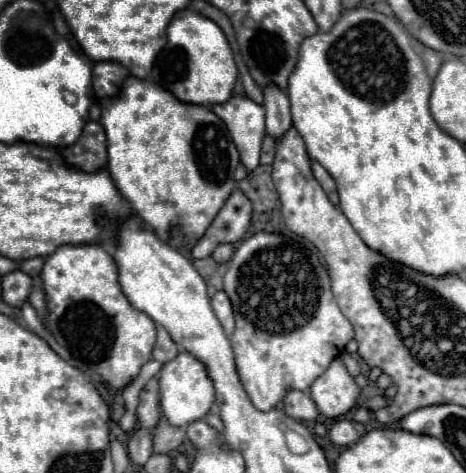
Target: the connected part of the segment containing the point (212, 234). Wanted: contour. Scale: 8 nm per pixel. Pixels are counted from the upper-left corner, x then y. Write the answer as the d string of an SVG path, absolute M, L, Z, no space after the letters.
M233 189L217 217L211 221L201 239L195 241L191 253L195 259L209 257L219 243L237 243L249 229L251 201L241 189Z

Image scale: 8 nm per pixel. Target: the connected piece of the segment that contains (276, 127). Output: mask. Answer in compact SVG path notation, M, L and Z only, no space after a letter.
M275 83L265 85L263 97L265 97L263 107L265 107L265 119L267 119L267 133L277 139L279 135L283 135L291 127L289 97Z

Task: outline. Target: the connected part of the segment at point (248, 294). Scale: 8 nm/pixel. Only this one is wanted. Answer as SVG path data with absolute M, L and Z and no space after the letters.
M257 231L245 239L233 253L227 273L223 277L223 289L233 303L235 331L231 333L231 345L235 351L237 373L245 391L249 393L257 409L273 409L289 389L307 391L311 383L339 357L345 345L353 339L353 327L341 313L331 293L331 281L325 265L315 255L313 247L299 245L283 233Z

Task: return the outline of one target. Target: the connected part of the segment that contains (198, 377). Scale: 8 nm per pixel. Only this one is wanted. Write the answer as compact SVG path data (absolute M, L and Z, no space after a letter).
M181 351L173 361L163 365L159 373L159 391L161 391L163 415L175 427L203 419L215 403L215 389L213 383L209 381L209 375L205 373L205 367L201 365L201 361L189 357L189 353L185 351Z

